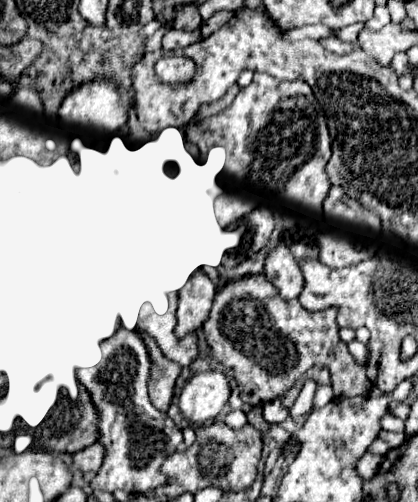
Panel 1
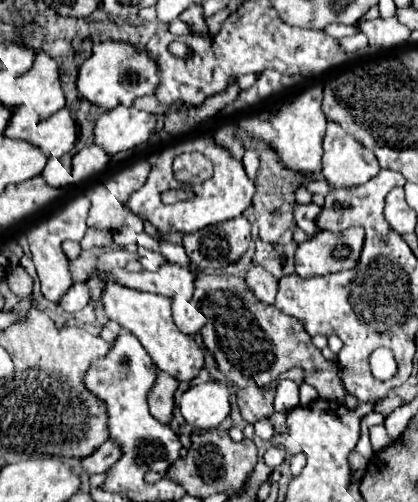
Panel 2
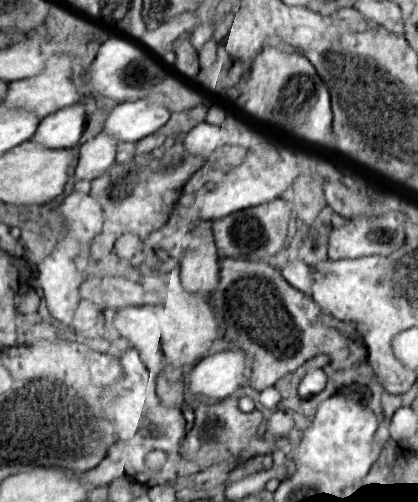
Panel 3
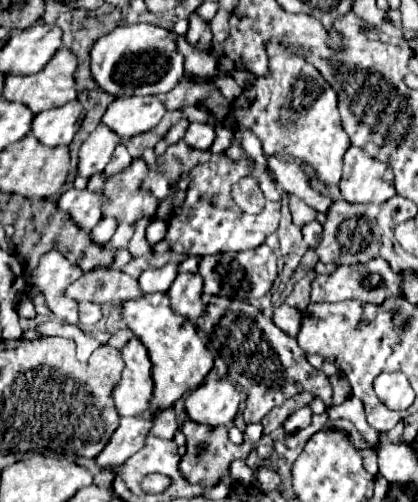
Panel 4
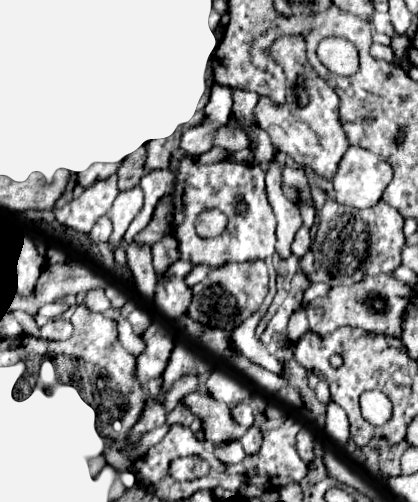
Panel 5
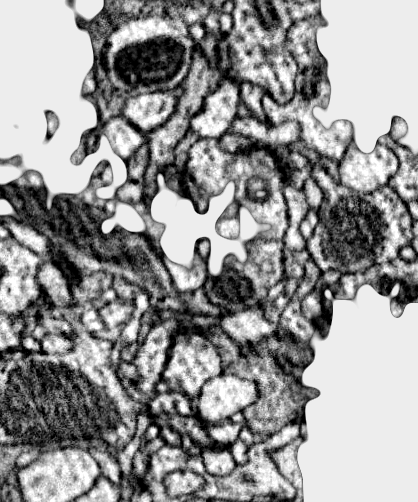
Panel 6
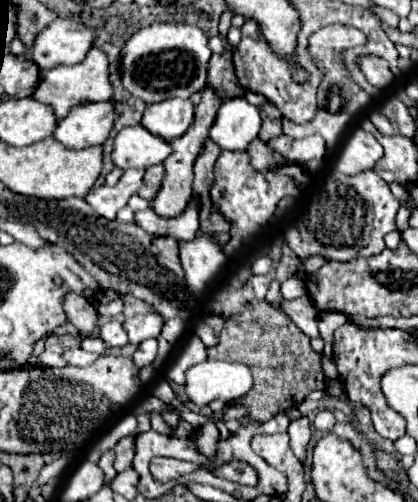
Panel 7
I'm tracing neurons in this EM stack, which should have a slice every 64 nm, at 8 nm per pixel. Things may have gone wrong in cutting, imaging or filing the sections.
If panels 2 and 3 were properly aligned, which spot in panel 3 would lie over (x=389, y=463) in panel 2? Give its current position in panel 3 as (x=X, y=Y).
(x=412, y=445)

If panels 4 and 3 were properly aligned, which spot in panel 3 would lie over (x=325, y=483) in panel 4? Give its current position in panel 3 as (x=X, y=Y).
(x=337, y=451)

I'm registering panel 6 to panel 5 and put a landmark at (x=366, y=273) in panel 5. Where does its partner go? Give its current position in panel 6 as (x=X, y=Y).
(x=376, y=258)

